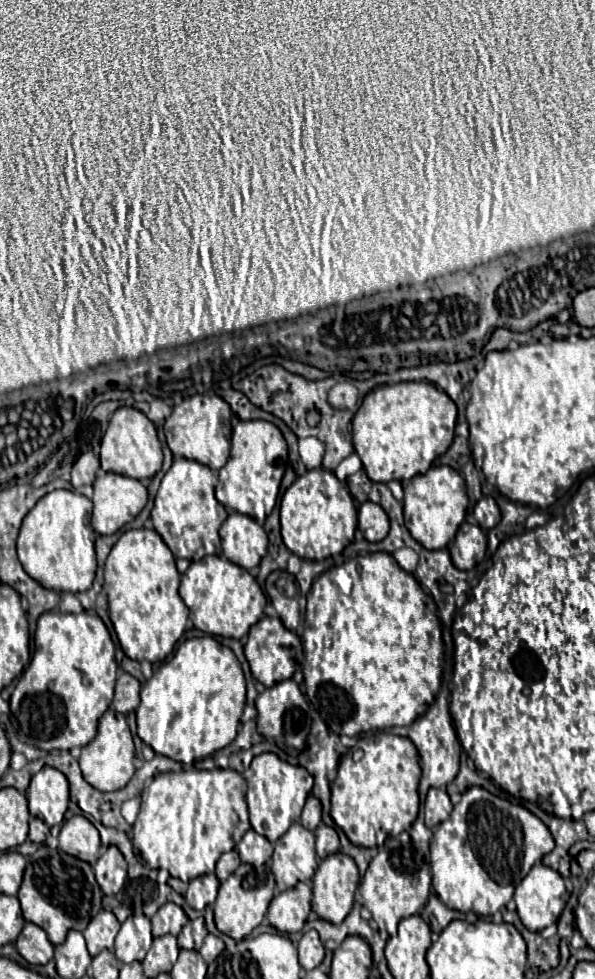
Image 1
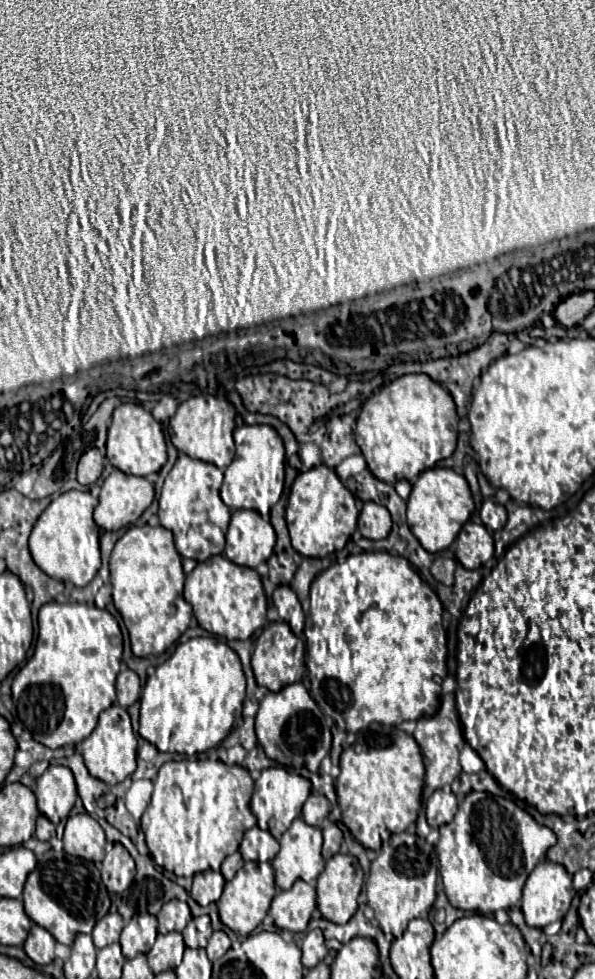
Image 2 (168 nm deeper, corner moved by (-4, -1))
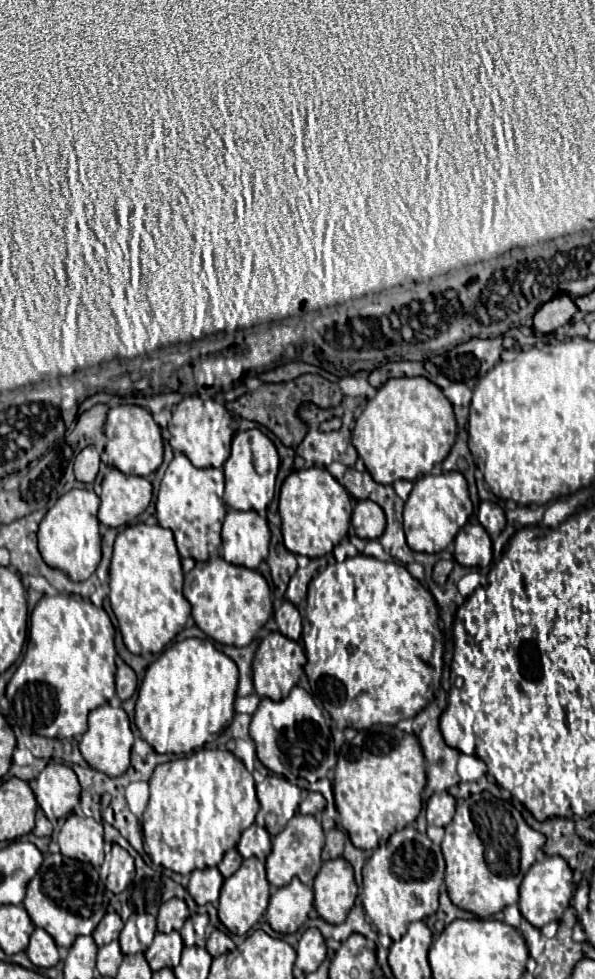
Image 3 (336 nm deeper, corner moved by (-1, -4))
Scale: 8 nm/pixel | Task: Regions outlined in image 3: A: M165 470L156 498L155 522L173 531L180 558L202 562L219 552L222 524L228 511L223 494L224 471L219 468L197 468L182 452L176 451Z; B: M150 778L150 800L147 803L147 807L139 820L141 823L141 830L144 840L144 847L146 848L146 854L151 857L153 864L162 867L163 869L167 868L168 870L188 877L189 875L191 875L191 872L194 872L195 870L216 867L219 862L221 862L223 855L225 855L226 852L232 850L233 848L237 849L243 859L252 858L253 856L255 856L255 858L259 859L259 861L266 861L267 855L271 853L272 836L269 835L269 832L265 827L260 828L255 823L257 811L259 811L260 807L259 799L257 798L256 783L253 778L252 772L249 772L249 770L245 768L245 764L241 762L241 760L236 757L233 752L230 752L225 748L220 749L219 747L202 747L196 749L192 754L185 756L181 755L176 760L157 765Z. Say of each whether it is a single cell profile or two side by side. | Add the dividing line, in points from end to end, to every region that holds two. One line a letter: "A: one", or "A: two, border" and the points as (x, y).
A: one
B: two, border (254, 823), (249, 825), (240, 834), (235, 845), (236, 847)

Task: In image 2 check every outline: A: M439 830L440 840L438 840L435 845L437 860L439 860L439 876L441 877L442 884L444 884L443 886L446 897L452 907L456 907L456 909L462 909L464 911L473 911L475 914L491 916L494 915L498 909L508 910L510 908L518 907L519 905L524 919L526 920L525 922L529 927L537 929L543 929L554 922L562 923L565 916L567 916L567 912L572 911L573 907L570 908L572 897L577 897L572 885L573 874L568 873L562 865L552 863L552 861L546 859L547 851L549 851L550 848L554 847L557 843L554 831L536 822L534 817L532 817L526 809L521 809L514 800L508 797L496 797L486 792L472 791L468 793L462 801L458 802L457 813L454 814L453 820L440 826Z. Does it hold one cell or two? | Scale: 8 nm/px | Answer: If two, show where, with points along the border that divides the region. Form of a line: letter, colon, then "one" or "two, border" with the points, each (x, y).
A: two, border (545, 859), (541, 859), (525, 879), (519, 905)

